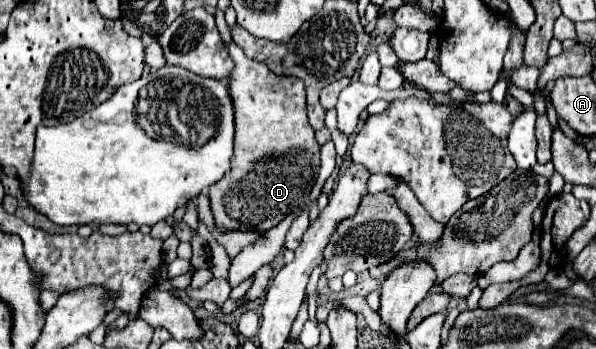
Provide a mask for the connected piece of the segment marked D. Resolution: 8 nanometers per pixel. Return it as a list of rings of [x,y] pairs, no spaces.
[[[228,45],[230,57],[234,59],[234,69],[228,81],[228,93],[234,105],[234,155],[230,171],[210,187],[210,209],[214,215],[214,225],[218,231],[242,231],[248,227],[252,231],[268,231],[276,227],[286,215],[298,209],[318,177],[320,169],[320,145],[314,139],[314,129],[306,117],[306,93],[304,83],[296,77],[282,77],[270,73],[270,69],[258,61],[252,61],[236,45]]]

